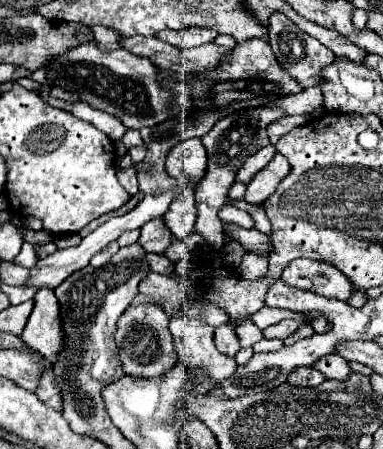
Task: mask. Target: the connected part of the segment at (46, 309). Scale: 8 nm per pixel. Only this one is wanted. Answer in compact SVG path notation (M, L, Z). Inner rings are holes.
M49 288L37 290L33 300L35 300L35 308L29 316L29 322L21 338L29 348L33 348L35 352L41 352L43 358L55 364L65 342L65 332L61 330L59 302L53 290Z

